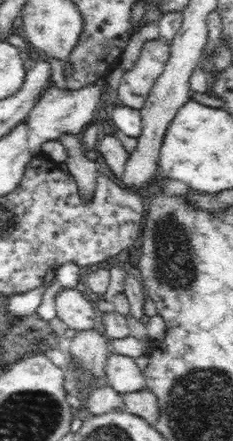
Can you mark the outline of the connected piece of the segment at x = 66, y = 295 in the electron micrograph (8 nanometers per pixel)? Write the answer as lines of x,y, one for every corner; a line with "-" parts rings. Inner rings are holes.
62,290
56,296
57,318
64,321
68,329
76,331
94,330
96,312
94,305
77,290

